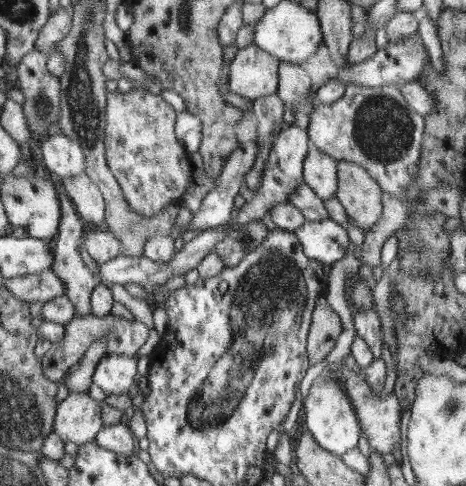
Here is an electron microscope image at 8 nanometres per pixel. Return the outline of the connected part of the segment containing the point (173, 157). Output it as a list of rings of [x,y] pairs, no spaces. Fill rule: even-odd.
[[[117,89],[115,92],[107,92],[105,112],[107,126],[104,144],[107,165],[118,181],[128,206],[142,217],[151,217],[168,204],[182,200],[186,188],[192,182],[192,164],[186,156],[186,147],[175,133],[178,114],[174,108],[161,95],[151,94],[144,89],[132,89],[125,94]]]

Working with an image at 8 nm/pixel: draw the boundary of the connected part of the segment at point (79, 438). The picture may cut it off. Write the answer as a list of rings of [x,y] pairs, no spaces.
[[[70,392],[60,402],[56,414],[56,435],[66,444],[72,442],[78,446],[95,441],[96,434],[102,430],[100,404],[86,393]]]

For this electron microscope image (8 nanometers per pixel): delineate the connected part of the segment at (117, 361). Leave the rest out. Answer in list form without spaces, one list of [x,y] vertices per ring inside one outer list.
[[[116,353],[104,355],[92,373],[92,382],[108,395],[129,392],[128,388],[132,386],[134,378],[136,378],[134,357]]]

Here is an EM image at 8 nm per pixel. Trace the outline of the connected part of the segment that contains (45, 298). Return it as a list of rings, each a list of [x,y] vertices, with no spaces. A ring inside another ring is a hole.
[[[52,270],[5,279],[3,286],[26,302],[48,302],[64,295],[64,282]]]

